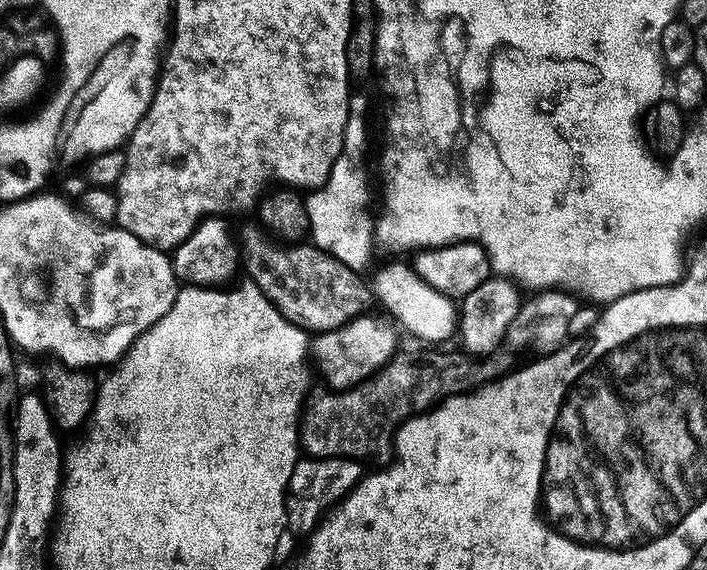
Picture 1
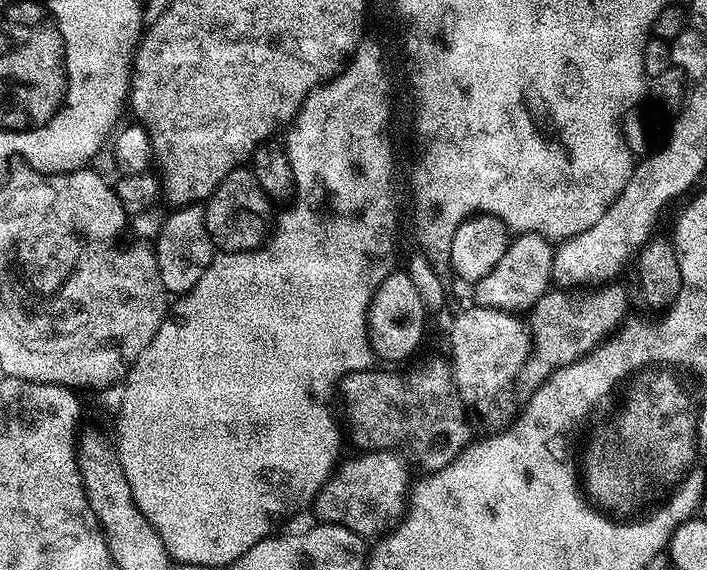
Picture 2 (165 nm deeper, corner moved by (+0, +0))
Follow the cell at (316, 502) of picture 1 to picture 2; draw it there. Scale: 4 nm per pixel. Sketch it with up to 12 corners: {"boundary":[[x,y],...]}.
{"boundary":[[368,450],[317,493],[325,524],[380,538],[404,518],[410,464]]}

